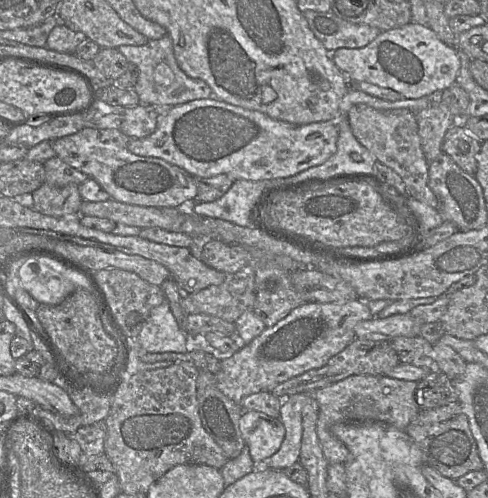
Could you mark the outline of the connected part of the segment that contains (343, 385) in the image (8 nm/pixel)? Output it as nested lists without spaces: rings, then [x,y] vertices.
[[[353,375],[344,380],[325,386],[313,392],[313,397],[319,405],[317,419],[317,435],[324,457],[329,464],[345,463],[349,457],[349,450],[331,433],[331,427],[338,423],[367,423],[380,422],[406,431],[408,425],[418,416],[420,411],[415,401],[417,382],[393,379],[380,375]]]

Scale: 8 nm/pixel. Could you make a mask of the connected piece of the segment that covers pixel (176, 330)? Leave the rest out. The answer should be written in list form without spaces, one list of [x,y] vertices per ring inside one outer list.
[[[168,301],[152,309],[138,341],[148,353],[186,353],[192,346],[192,340],[179,327]]]

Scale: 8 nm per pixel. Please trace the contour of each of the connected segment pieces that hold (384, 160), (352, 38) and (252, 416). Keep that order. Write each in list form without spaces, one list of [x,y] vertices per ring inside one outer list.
[[[364,104],[351,107],[348,120],[355,138],[382,164],[394,170],[403,180],[407,197],[438,209],[438,199],[428,185],[428,161],[422,150],[416,113],[408,109],[379,111]]]
[[[309,10],[303,12],[303,15],[311,31],[329,51],[339,48],[363,48],[381,33],[378,28],[369,25],[347,22],[332,11]]]
[[[254,410],[242,412],[239,427],[256,465],[279,450],[286,433],[279,418]]]

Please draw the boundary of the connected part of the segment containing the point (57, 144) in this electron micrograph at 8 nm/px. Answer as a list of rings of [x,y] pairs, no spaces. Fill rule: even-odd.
[[[87,126],[53,141],[53,149],[65,163],[93,178],[110,198],[119,202],[155,208],[185,208],[194,203],[196,179],[185,170],[160,158],[144,157],[128,150],[130,139],[120,129]]]

